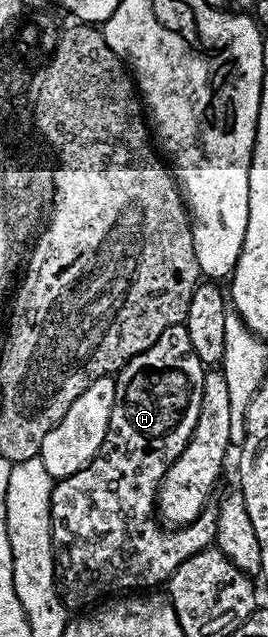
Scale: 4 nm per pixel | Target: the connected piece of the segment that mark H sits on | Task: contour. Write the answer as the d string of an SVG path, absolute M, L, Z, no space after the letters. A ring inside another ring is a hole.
M184 325L166 327L156 342L144 349L144 353L132 356L117 372L116 401L105 441L88 466L72 473L72 477L57 480L52 489L50 535L54 538L58 594L67 608L86 609L103 597L157 588L154 586L170 580L172 573L180 569L188 557L215 542L218 521L213 510L203 511L199 519L186 527L173 529L164 529L155 518L158 487L176 457L184 453L196 429L205 376L204 365L200 357L196 357L196 349L192 349L192 341Z

